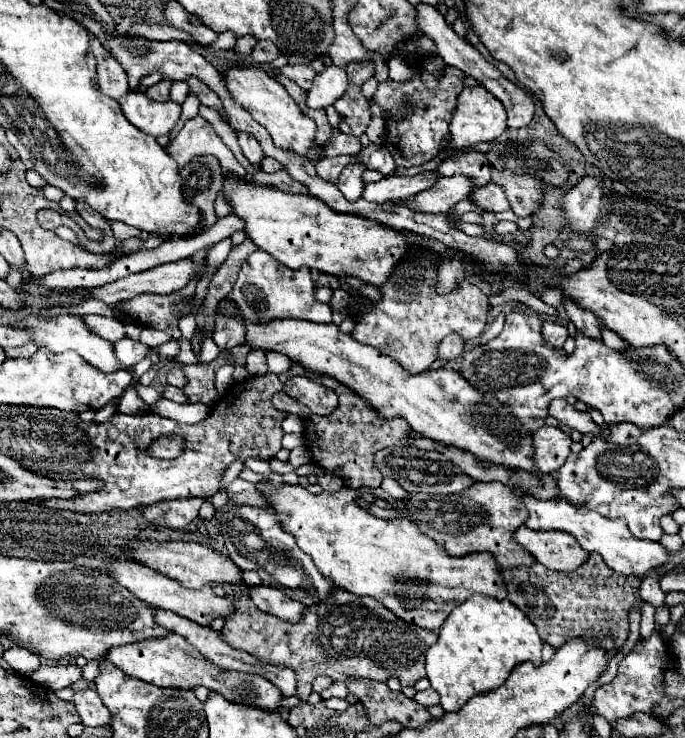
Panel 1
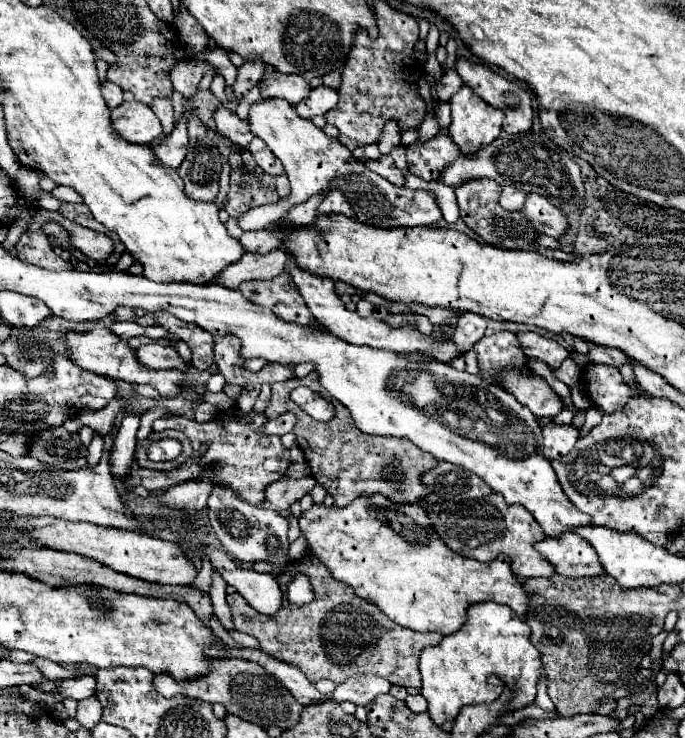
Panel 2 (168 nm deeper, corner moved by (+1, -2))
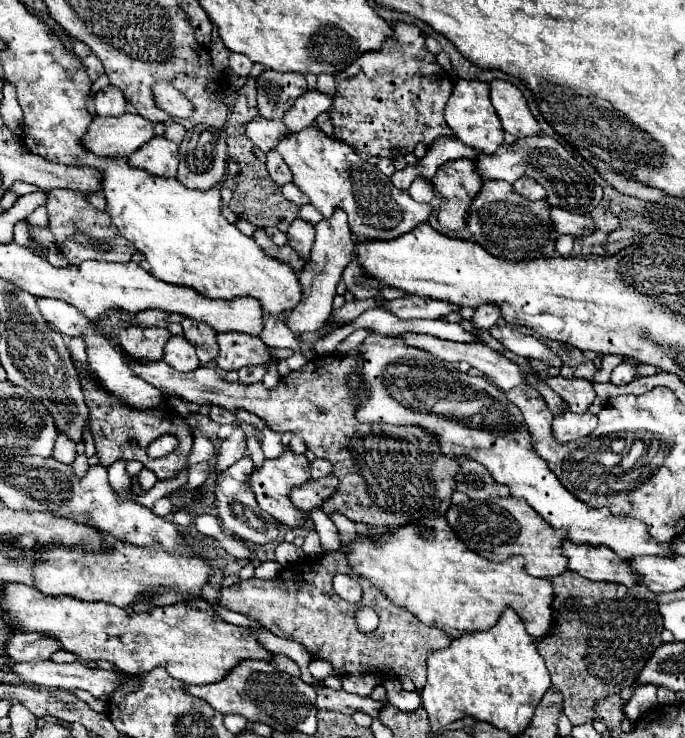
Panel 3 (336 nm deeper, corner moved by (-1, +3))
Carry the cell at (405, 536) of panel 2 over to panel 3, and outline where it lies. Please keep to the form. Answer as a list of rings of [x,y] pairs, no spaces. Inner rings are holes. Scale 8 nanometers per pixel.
[[[430,518],[420,520],[420,524],[406,524],[404,528],[388,528],[388,536],[384,536],[384,540],[368,540],[366,536],[358,534],[356,542],[348,550],[348,560],[352,570],[380,588],[388,600],[408,608],[412,614],[424,620],[424,624],[432,624],[448,632],[452,638],[460,638],[468,632],[490,630],[506,608],[512,608],[522,618],[528,634],[536,640],[548,636],[554,626],[552,582],[546,578],[532,578],[524,568],[522,556],[512,556],[506,562],[490,562],[474,554],[464,542],[458,540],[446,518]]]

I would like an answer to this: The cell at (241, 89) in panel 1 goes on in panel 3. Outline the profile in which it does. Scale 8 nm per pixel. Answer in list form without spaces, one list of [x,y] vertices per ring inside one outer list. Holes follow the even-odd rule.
[[[316,126],[306,128],[304,132],[288,134],[278,146],[276,152],[286,160],[294,174],[294,184],[310,198],[312,206],[322,212],[324,218],[334,214],[334,208],[340,208],[348,214],[350,232],[356,242],[366,240],[394,240],[418,224],[426,222],[432,214],[430,204],[420,204],[410,198],[408,192],[398,192],[388,176],[380,174],[376,166],[362,160],[348,148],[332,140]]]

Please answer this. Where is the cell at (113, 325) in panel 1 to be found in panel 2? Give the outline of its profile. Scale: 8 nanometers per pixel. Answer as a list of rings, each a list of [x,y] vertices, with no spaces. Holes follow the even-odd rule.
[[[112,321],[110,323],[110,331],[112,333],[116,333],[122,341],[128,341],[130,337],[138,337],[138,335],[142,335],[144,333],[144,327],[140,327],[140,325],[136,325],[136,323],[118,323],[118,321]]]

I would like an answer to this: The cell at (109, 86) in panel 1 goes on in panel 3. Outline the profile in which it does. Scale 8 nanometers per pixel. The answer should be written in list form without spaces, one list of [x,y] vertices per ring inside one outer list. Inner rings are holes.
[[[110,84],[104,86],[94,96],[94,102],[96,102],[96,114],[98,116],[122,116],[122,114],[126,114],[124,94]]]

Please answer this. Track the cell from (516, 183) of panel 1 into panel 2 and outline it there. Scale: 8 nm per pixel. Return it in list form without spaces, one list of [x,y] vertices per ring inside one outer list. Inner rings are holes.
[[[530,193],[526,197],[526,203],[522,205],[520,213],[532,223],[532,227],[536,231],[542,231],[550,237],[560,237],[568,229],[568,221],[566,221],[564,213],[558,207],[554,207],[544,195]]]

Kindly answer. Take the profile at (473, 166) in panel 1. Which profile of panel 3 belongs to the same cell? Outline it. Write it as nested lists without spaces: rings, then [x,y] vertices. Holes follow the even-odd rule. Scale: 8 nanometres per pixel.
[[[486,180],[482,192],[472,202],[468,214],[468,230],[472,232],[474,240],[492,256],[500,256],[502,260],[532,260],[540,256],[554,256],[556,252],[556,238],[554,224],[550,218],[550,204],[548,200],[528,200],[514,192],[514,186],[502,180]],[[504,202],[504,204],[496,204]],[[486,208],[488,210],[480,210]],[[516,228],[516,230],[514,230]]]

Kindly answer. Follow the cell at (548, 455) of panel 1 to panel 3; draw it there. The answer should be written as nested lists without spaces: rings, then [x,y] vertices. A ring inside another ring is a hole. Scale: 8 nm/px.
[[[564,412],[554,418],[554,436],[560,442],[572,442],[588,436],[596,428],[596,416],[590,412]]]

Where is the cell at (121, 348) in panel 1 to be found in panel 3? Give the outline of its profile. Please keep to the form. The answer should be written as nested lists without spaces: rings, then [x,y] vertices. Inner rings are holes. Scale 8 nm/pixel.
[[[172,336],[164,348],[164,362],[178,372],[192,372],[200,368],[196,350],[182,336]]]

